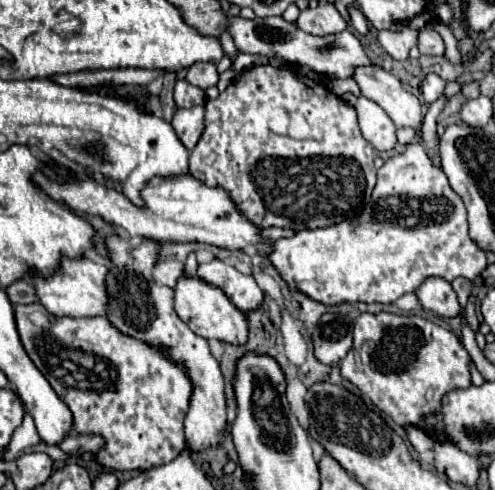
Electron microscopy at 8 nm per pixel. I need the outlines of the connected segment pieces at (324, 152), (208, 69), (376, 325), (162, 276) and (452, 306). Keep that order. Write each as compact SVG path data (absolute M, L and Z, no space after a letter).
M272 65L244 71L218 99L206 101L206 129L190 153L190 175L206 185L228 189L238 207L256 225L290 229L316 229L340 223L370 199L376 183L374 147L362 137L354 107L318 81Z
M194 63L190 69L188 69L188 75L186 75L186 81L200 87L200 89L208 89L212 85L218 83L218 71L216 71L216 65L214 63Z
M362 313L354 325L354 347L340 361L342 375L352 381L364 395L368 395L376 407L390 415L398 425L414 425L426 431L436 441L450 441L442 423L442 397L452 389L464 389L472 385L470 377L472 357L464 349L462 341L448 329L438 327L416 315L394 315L394 313Z
M162 261L162 263L156 263L156 269L154 269L154 279L160 283L160 285L168 285L168 287L174 287L176 285L176 279L180 277L180 271L184 269L184 265L180 261Z
M440 277L426 279L422 287L416 291L424 309L434 311L440 317L456 317L462 313L458 303L458 295L454 293L452 285Z

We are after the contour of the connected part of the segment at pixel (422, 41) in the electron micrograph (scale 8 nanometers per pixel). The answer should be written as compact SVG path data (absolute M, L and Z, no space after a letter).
M422 27L422 29L418 29L418 49L424 55L442 55L444 53L444 41L434 29Z

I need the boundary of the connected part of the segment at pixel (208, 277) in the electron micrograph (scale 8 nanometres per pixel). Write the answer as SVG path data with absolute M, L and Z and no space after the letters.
M214 259L210 263L202 263L196 273L200 279L220 287L228 299L244 313L260 309L264 303L264 291L256 285L252 275L242 275L234 267L226 265L220 259Z

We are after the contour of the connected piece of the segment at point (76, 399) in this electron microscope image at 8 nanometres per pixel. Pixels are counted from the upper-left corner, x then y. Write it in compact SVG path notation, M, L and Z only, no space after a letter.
M40 303L16 305L14 315L28 357L72 411L72 431L76 435L100 435L104 439L100 451L94 453L100 467L112 471L144 471L176 459L176 455L186 447L184 415L188 411L192 385L184 369L168 361L160 349L122 335L106 317L56 317Z

